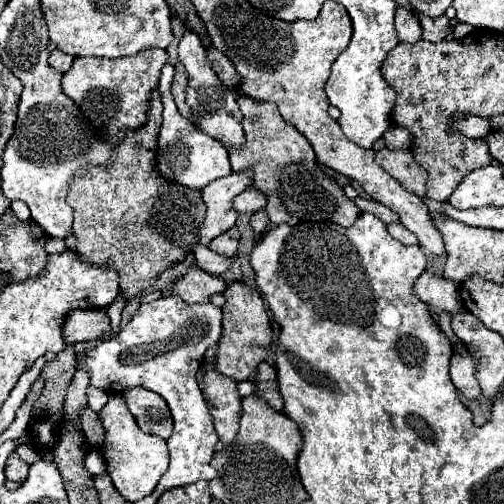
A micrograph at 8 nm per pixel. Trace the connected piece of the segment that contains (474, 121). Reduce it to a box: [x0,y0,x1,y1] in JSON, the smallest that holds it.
[456,116,490,136]

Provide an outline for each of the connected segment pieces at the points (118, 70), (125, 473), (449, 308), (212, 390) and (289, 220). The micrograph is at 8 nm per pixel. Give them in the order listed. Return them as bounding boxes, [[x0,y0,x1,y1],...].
[[62,48,168,144],[98,396,169,502],[414,272,462,314],[200,362,242,444],[228,96,360,228]]

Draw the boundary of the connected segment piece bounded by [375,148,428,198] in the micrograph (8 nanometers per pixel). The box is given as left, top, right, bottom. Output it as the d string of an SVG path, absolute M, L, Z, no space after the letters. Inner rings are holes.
M384 148L375 154L375 161L378 165L396 178L402 186L408 186L412 194L424 198L426 196L426 170L420 168L410 150L388 150Z

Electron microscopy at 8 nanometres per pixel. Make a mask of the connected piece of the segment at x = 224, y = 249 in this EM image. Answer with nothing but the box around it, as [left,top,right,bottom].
[208,228,240,256]

